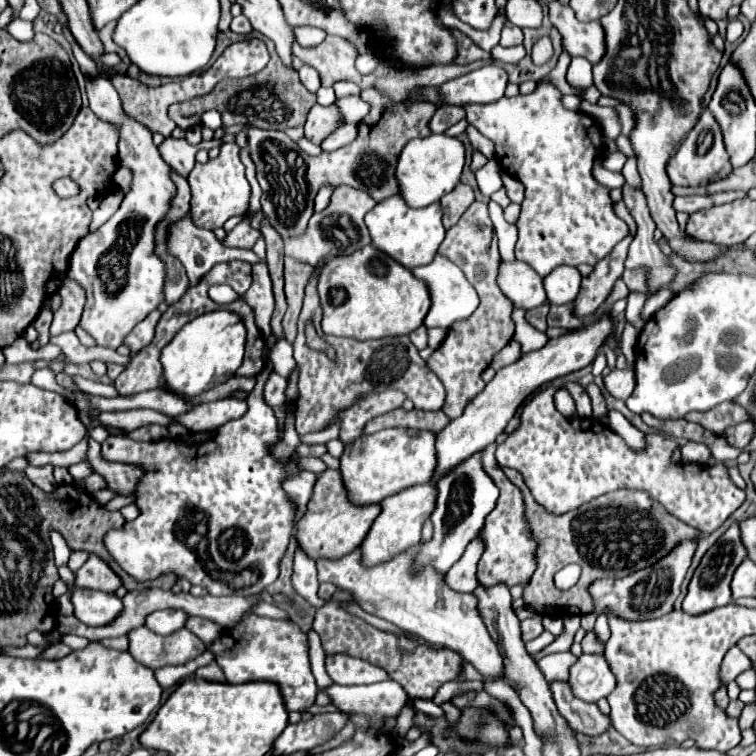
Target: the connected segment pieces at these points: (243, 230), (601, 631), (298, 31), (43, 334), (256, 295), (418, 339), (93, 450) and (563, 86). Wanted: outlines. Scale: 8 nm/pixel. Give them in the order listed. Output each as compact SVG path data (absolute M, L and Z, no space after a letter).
M241 222L239 226L235 226L231 232L227 232L227 236L223 238L223 246L229 246L229 248L253 248L253 244L257 242L261 234L257 230L253 230L249 226L249 222Z
M597 616L597 622L595 622L593 632L595 632L595 636L597 636L599 642L605 644L605 642L609 640L611 632L609 632L609 624L607 624L607 618L605 618L605 616Z
M299 26L299 28L295 28L293 32L295 32L295 38L297 38L297 42L299 42L301 48L315 48L315 46L319 46L319 44L325 40L325 36L327 36L325 32L317 30L317 28L313 28L313 26Z
M45 308L45 310L41 310L41 314L33 322L33 326L35 326L37 334L39 334L37 342L41 346L45 346L49 342L49 326L51 326L51 320L53 320L53 312L49 308Z
M259 262L253 266L253 284L243 298L255 310L257 326L263 332L263 336L267 338L271 334L269 320L275 310L275 300L273 300L273 290L271 290L271 276L269 276L265 262Z
M419 326L417 330L413 330L413 332L409 334L409 338L411 338L411 342L413 342L419 350L427 348L427 328L425 328L425 326Z
M89 438L89 454L87 460L91 462L91 466L105 476L105 480L109 480L109 488L115 490L117 494L129 494L135 490L135 486L139 484L139 480L145 476L145 470L141 466L133 464L133 472L123 472L123 468L119 468L119 462L107 462L101 460L101 446Z
M563 50L555 68L553 68L553 70L551 70L551 72L547 74L547 76L545 76L545 78L543 78L540 82L549 81L558 90L560 90L560 92L563 95L566 94L572 95L572 87L570 87L570 85L566 81L566 73L570 61L571 61L571 57L565 50Z

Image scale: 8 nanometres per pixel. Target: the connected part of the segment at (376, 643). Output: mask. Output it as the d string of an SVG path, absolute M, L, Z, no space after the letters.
M349 592L333 594L333 598L317 610L313 622L313 630L321 636L325 654L349 654L353 658L361 658L383 668L395 682L401 684L401 688L405 688L409 700L417 700L417 698L431 700L441 684L455 680L463 672L465 660L457 656L457 652L449 648L435 650L431 646L417 644L407 636L381 632L371 624L367 624L365 620L361 620L359 616L349 614L341 606L341 602L353 602L353 596L349 596Z

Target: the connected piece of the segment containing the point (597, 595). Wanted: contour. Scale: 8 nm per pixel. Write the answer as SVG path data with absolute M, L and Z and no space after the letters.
M681 540L669 556L663 556L657 560L657 564L637 570L625 578L619 580L597 580L589 586L589 592L595 600L595 614L603 614L607 606L615 610L617 616L625 620L651 620L651 618L661 618L667 612L673 610L675 600L681 594L681 584L685 580L685 574L691 566L691 558L695 554L697 540Z

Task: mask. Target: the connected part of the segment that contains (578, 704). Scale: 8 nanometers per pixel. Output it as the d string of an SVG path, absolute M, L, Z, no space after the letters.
M553 680L549 682L549 688L553 692L553 702L557 704L561 716L569 720L569 726L575 732L581 732L587 736L599 736L609 728L611 722L605 714L601 714L599 706L575 698L573 690L569 688L569 682Z

